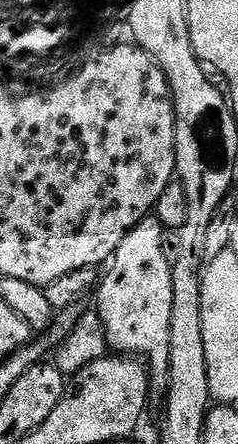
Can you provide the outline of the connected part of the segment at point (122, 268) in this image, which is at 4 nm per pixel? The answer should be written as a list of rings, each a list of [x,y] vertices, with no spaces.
[[[157,217],[141,219],[141,221],[127,233],[122,244],[116,249],[113,259],[109,260],[108,266],[105,268],[105,270],[107,269],[106,275],[104,271],[96,288],[96,296],[98,295],[96,310],[100,321],[104,321],[104,329],[108,333],[110,351],[122,357],[137,357],[143,360],[150,372],[151,388],[153,388],[155,392],[159,391],[159,393],[165,392],[170,386],[170,350],[172,349],[172,273],[174,272],[174,268],[168,261],[168,257],[164,257],[165,232],[166,228],[162,226],[162,222]]]

